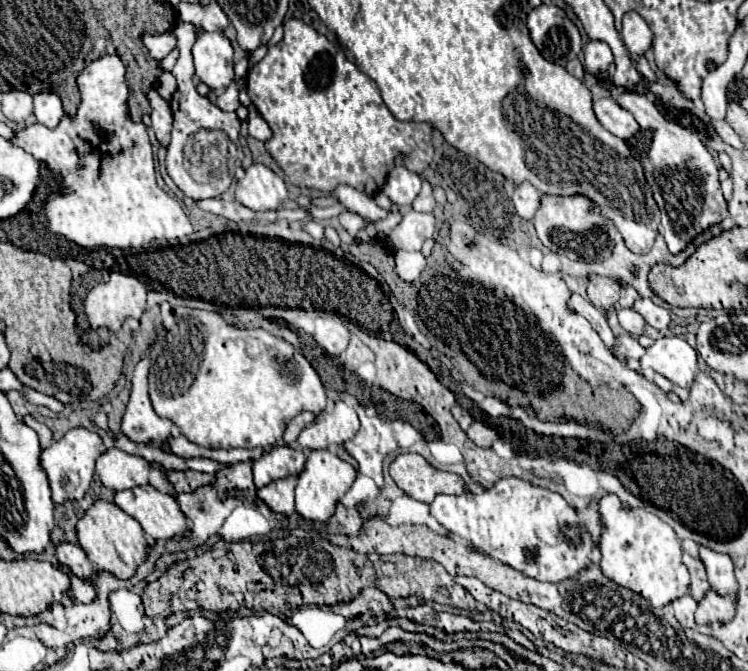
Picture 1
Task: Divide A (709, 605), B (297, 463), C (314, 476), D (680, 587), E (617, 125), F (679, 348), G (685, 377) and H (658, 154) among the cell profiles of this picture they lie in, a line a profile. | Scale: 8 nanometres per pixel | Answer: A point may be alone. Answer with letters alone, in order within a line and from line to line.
A
B
C
D
E
F G
H

